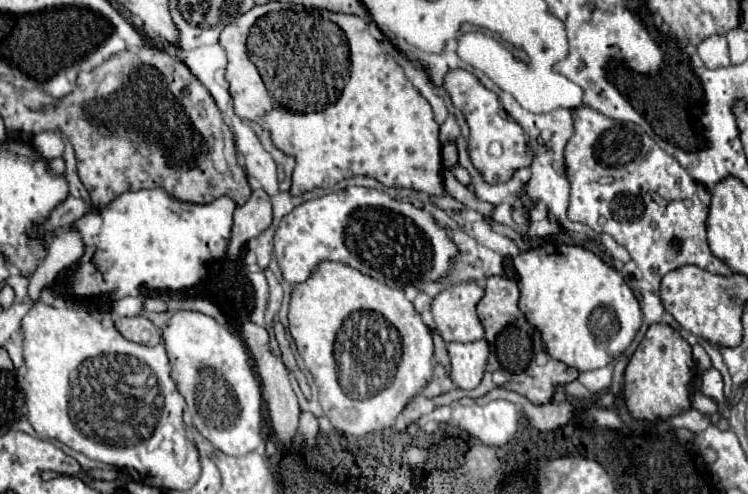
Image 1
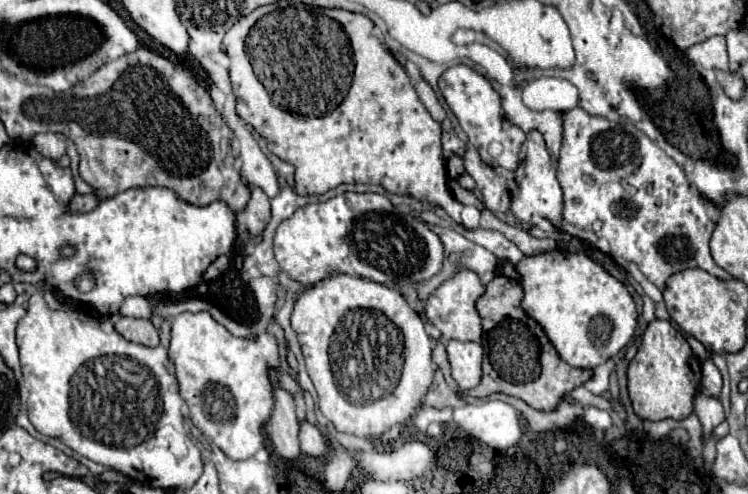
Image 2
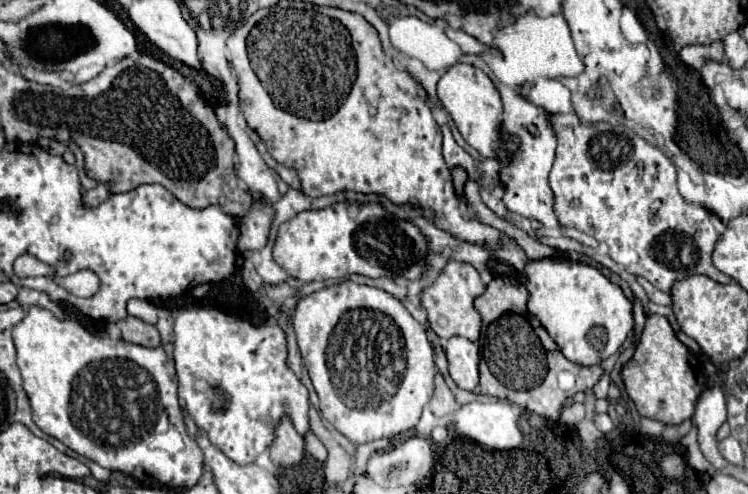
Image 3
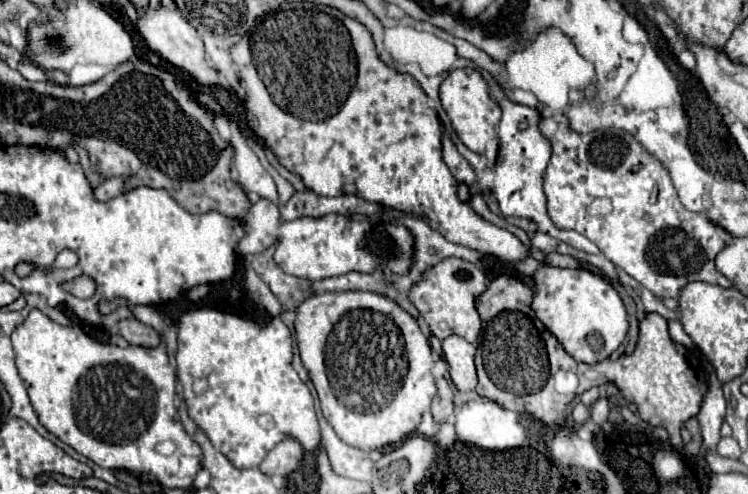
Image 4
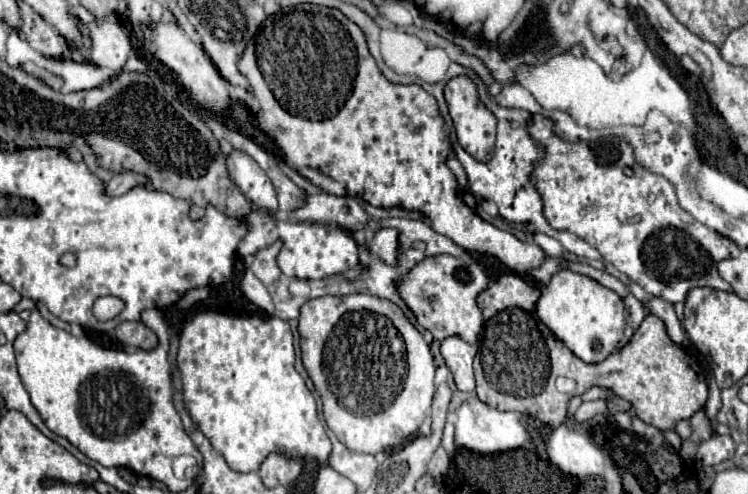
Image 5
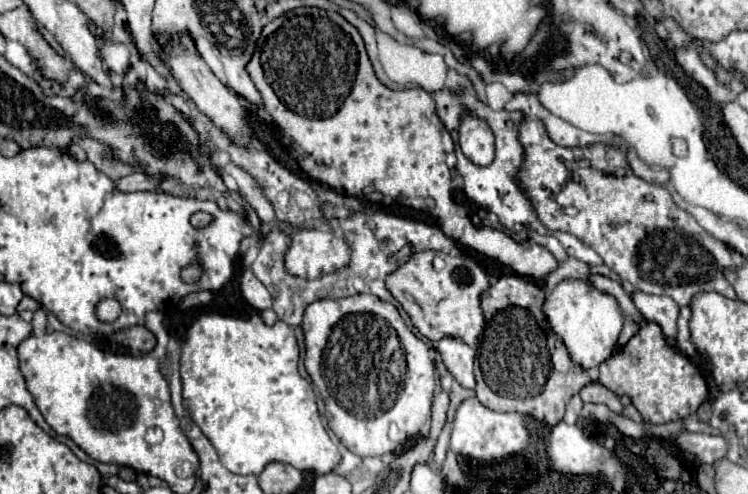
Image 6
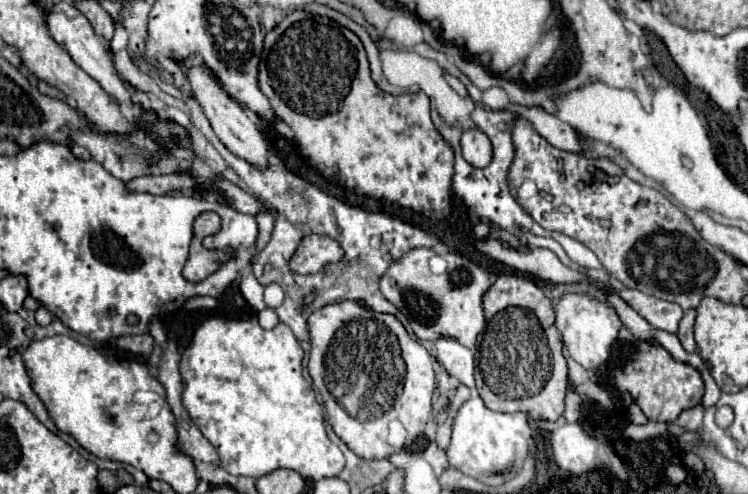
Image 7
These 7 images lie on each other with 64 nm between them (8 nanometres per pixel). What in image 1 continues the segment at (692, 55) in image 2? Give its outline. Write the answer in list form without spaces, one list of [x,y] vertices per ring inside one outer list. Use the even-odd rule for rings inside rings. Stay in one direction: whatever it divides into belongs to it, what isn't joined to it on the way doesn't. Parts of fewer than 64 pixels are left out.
[[[710,36],[708,40],[704,40],[702,44],[696,46],[696,52],[708,68],[718,68],[718,66],[730,64],[728,42],[724,36]]]

